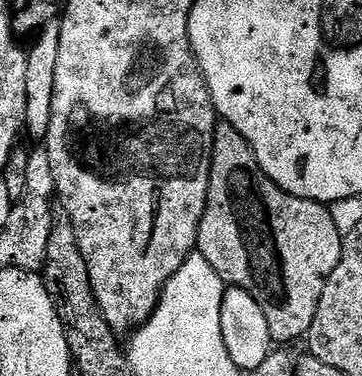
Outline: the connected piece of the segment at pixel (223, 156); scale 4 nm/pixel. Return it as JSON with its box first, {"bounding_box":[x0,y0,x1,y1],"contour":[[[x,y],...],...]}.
{"bounding_box":[195,120,345,344],"contour":[[[222,120],[216,121],[207,207],[199,221],[199,231],[195,241],[197,252],[201,256],[205,256],[205,260],[209,260],[209,264],[213,264],[213,272],[217,272],[217,276],[221,276],[224,284],[236,286],[245,292],[249,292],[253,296],[253,300],[257,300],[257,304],[261,304],[261,312],[265,312],[265,320],[269,324],[269,336],[272,343],[291,344],[287,342],[295,342],[298,338],[299,341],[306,339],[309,328],[313,324],[313,316],[317,316],[317,304],[321,304],[321,292],[325,292],[325,284],[329,280],[329,276],[333,276],[333,268],[337,268],[337,264],[343,255],[344,237],[345,235],[337,228],[337,224],[333,224],[330,205],[314,202],[313,200],[305,200],[301,196],[293,196],[289,192],[285,192],[263,171],[261,164],[257,164],[257,156],[249,148],[245,136],[241,136],[241,132],[237,132],[237,128],[233,128],[233,124]]]}

